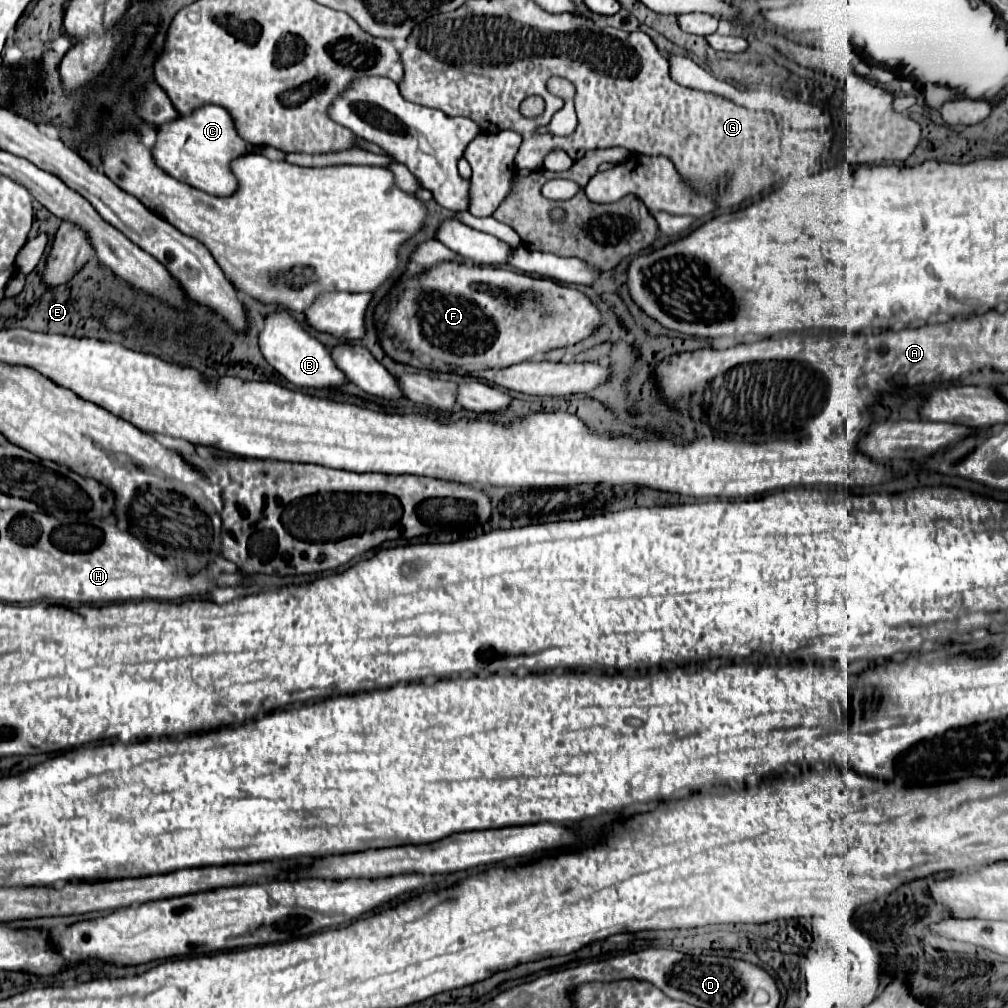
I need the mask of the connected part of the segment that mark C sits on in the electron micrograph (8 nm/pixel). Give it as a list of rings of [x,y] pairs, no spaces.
[[[204,105],[190,115],[182,115],[170,125],[158,129],[158,141],[154,145],[154,161],[178,181],[206,191],[218,197],[230,197],[238,191],[238,179],[234,177],[230,163],[252,151],[252,145],[244,141],[236,129],[236,123],[224,107]]]

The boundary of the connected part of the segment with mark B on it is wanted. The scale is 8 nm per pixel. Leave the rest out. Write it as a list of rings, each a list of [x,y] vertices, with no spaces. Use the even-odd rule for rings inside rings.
[[[278,309],[274,313],[268,313],[262,321],[262,329],[258,331],[258,345],[264,355],[264,359],[290,383],[296,387],[336,387],[346,383],[344,373],[336,369],[336,363],[332,361],[326,347],[306,331],[306,327],[292,317],[288,311]]]

